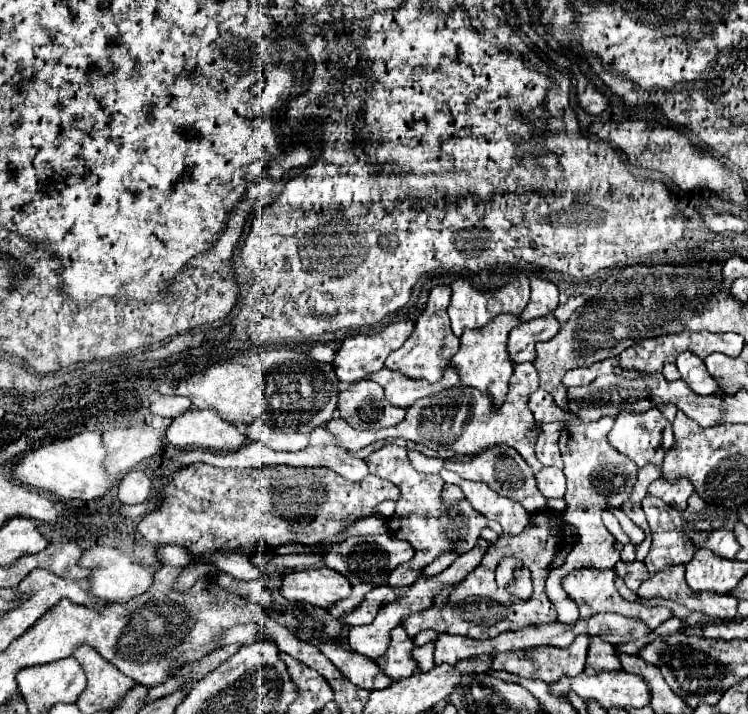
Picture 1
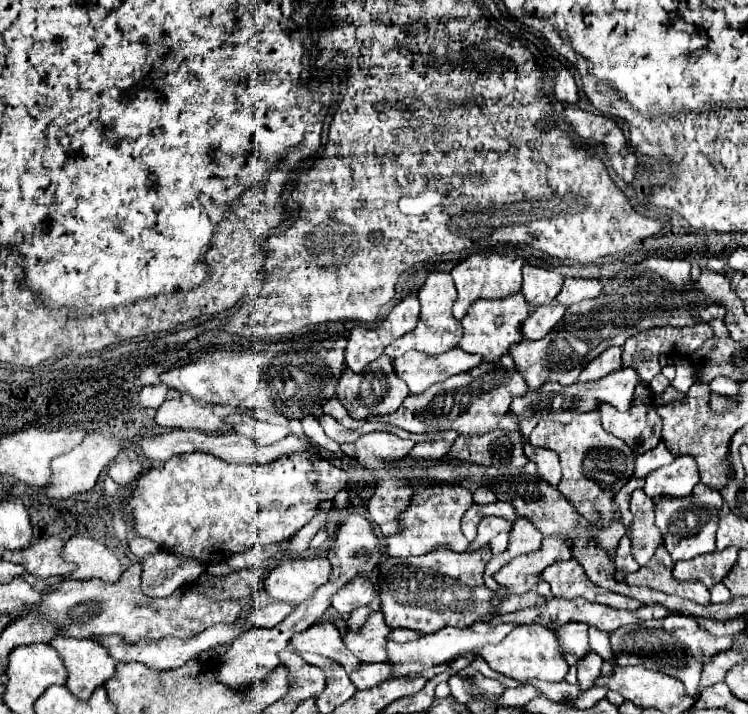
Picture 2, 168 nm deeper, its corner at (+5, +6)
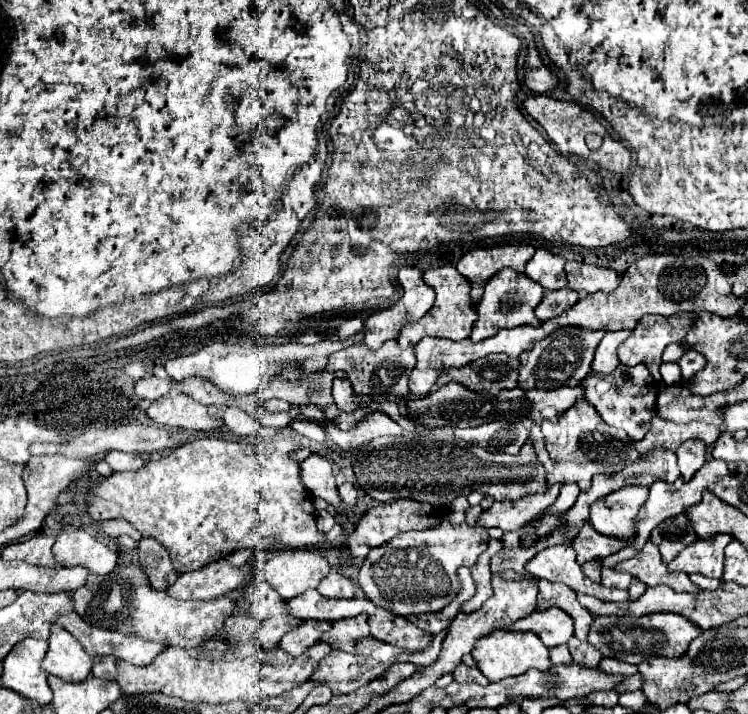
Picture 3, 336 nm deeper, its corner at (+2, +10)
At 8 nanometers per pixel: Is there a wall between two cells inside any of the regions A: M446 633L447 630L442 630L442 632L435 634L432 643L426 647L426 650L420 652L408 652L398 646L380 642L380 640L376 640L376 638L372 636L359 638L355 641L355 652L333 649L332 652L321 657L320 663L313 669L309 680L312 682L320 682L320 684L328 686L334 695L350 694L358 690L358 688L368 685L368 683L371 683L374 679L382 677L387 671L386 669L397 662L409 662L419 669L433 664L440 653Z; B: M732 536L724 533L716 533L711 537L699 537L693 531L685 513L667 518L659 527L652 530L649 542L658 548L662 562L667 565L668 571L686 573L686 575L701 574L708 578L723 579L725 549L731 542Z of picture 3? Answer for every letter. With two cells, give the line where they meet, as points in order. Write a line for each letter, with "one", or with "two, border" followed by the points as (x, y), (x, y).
A: one
B: two, border (699, 537), (686, 545), (667, 565)

